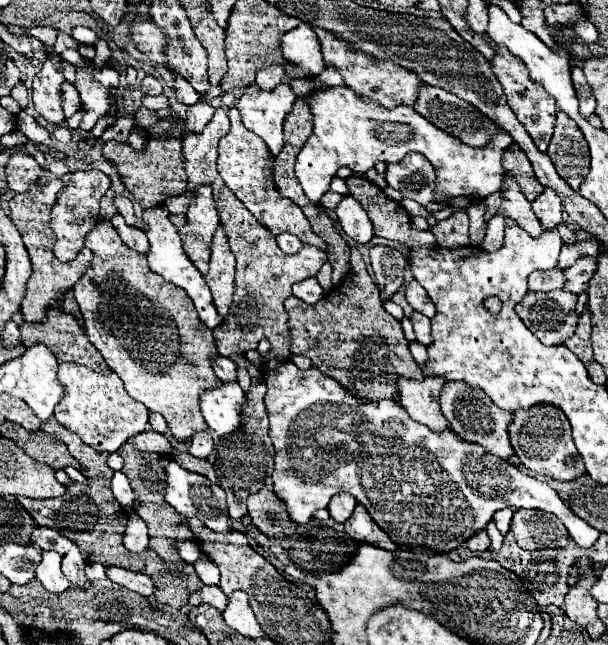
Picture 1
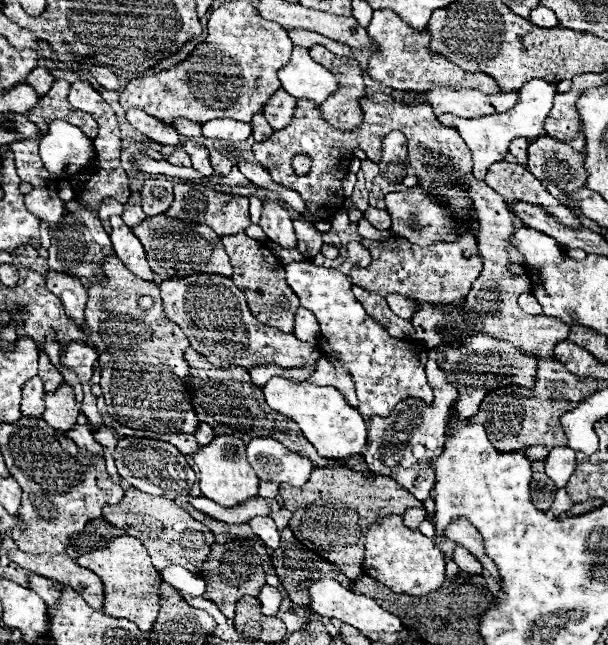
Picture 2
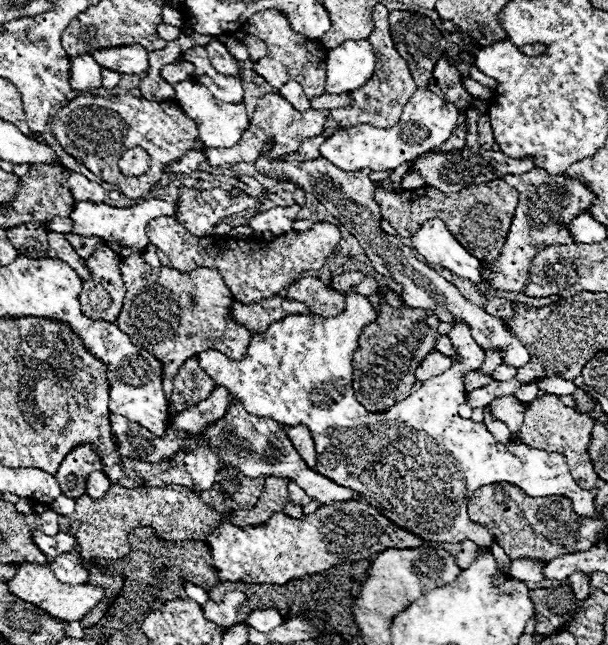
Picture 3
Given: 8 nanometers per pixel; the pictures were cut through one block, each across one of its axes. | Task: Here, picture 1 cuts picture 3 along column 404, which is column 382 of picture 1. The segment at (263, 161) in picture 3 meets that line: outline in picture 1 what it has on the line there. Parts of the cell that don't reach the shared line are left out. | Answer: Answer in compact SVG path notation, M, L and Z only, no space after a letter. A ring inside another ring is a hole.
M374 246L370 248L370 262L380 290L380 300L386 304L404 282L402 276L408 264L408 256L390 246Z

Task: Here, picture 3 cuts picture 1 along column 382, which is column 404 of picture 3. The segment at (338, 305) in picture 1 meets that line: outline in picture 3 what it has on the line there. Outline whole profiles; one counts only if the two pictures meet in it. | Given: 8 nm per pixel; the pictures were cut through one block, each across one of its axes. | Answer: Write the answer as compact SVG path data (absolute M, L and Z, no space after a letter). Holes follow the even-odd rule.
M380 298L380 306L382 312L376 316L376 322L364 328L360 348L354 354L354 392L368 412L384 412L412 394L416 382L414 370L422 364L424 356L434 350L434 340L438 336L436 328L440 324L428 310L414 310L408 306L394 310L384 298Z

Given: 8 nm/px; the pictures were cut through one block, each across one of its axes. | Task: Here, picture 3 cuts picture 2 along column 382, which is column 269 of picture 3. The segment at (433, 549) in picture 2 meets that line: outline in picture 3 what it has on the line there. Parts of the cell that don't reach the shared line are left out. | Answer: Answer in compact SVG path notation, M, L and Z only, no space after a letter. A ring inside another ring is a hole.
M340 502L320 506L316 512L294 520L276 512L262 526L236 528L230 522L220 522L206 538L212 552L212 564L220 582L242 584L286 584L292 578L316 574L332 566L374 558L388 548L422 546L422 538L400 530L388 518L378 514L366 502Z

